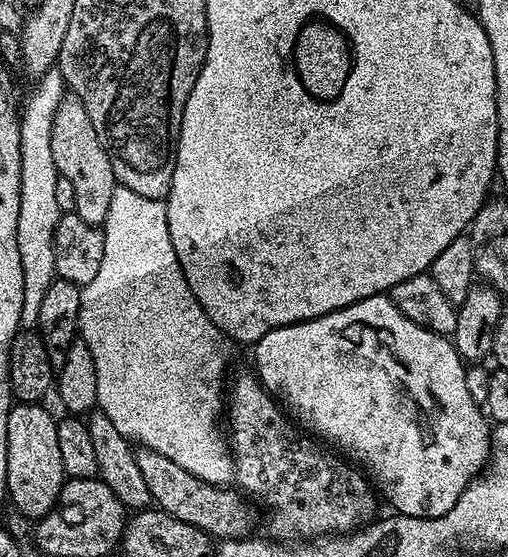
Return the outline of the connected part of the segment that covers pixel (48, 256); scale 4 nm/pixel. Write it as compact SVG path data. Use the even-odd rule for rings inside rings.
M57 69L46 70L31 90L27 103L21 106L21 208L17 212L17 252L21 252L23 303L21 323L35 328L39 324L41 300L56 280L55 229L61 217L57 208L57 164L53 164L53 116L57 116L59 101L65 97L63 74Z

